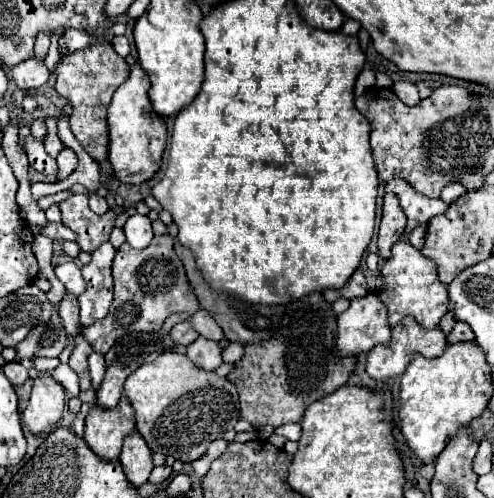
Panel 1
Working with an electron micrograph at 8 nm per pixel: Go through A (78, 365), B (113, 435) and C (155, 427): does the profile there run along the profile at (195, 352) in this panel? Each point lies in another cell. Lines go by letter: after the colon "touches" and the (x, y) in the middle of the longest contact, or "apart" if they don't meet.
A: apart
B: apart
C: touches (197, 366)

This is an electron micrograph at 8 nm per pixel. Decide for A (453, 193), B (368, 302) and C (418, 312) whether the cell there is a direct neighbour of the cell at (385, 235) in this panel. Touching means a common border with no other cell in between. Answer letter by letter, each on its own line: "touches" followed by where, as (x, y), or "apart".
A: apart
B: apart
C: touches (390, 250)

